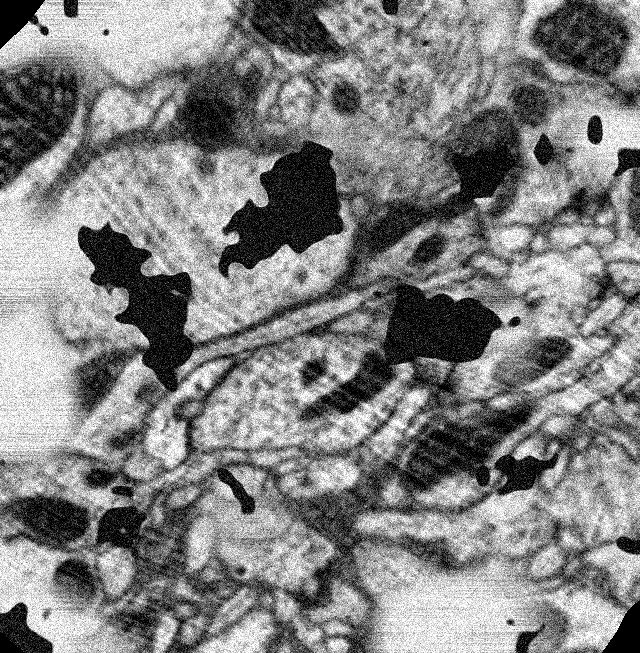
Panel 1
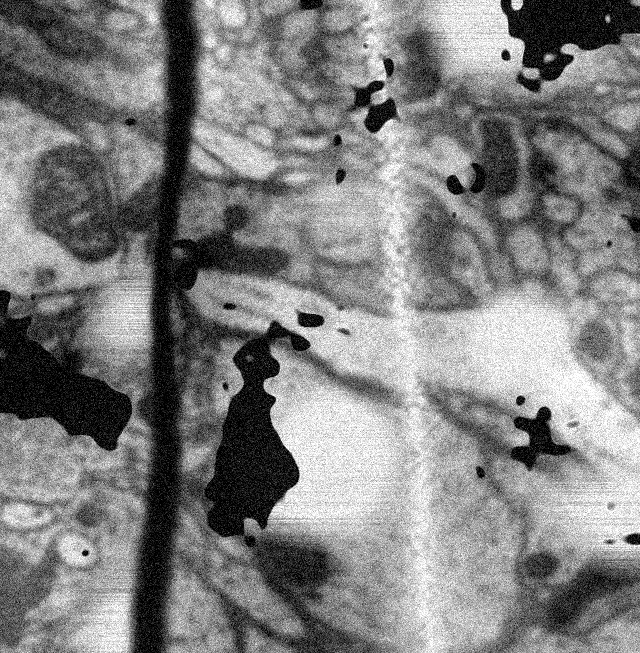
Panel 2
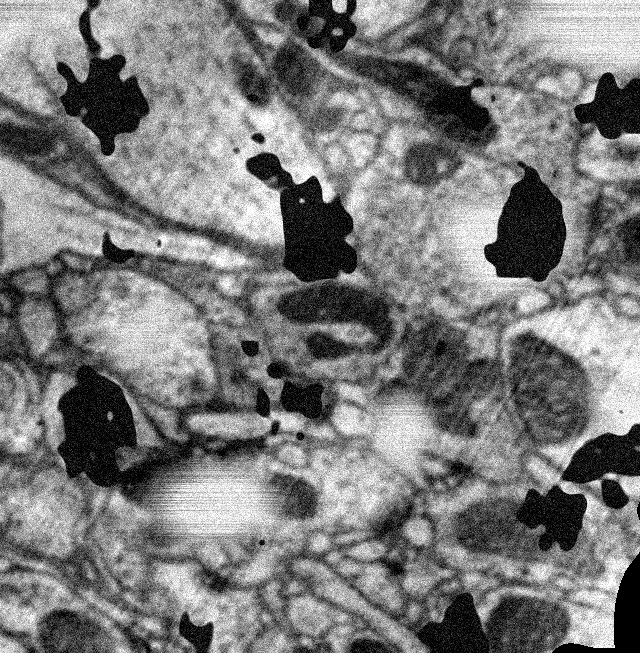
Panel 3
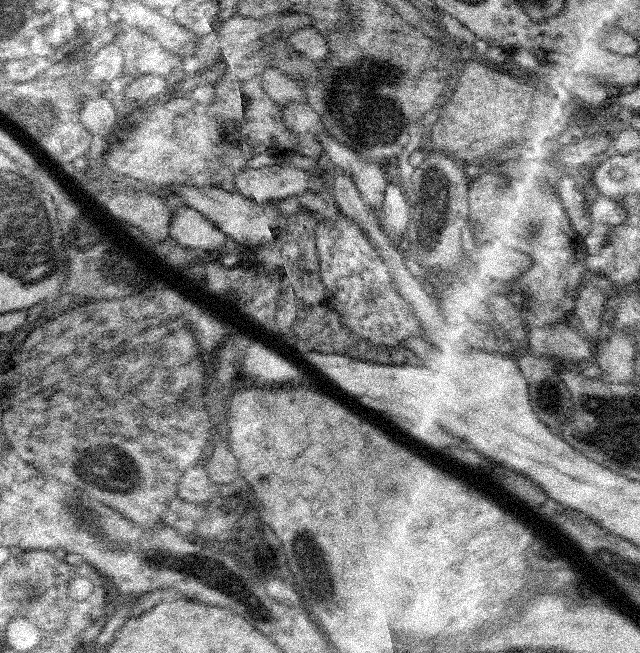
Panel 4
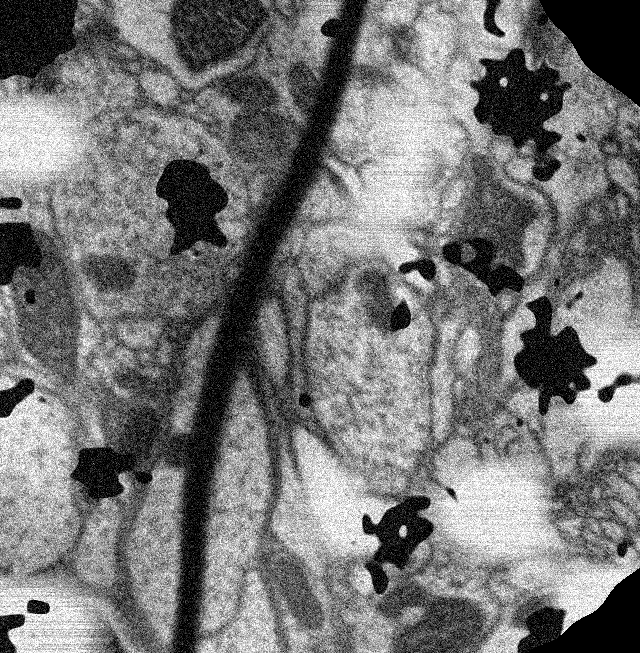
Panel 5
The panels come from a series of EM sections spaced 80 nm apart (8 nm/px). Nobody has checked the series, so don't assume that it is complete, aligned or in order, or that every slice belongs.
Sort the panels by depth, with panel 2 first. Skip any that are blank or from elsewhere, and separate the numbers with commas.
2, 4, 3, 5, 1

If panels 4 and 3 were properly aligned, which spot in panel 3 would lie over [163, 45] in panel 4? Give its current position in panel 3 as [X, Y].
[355, 585]

